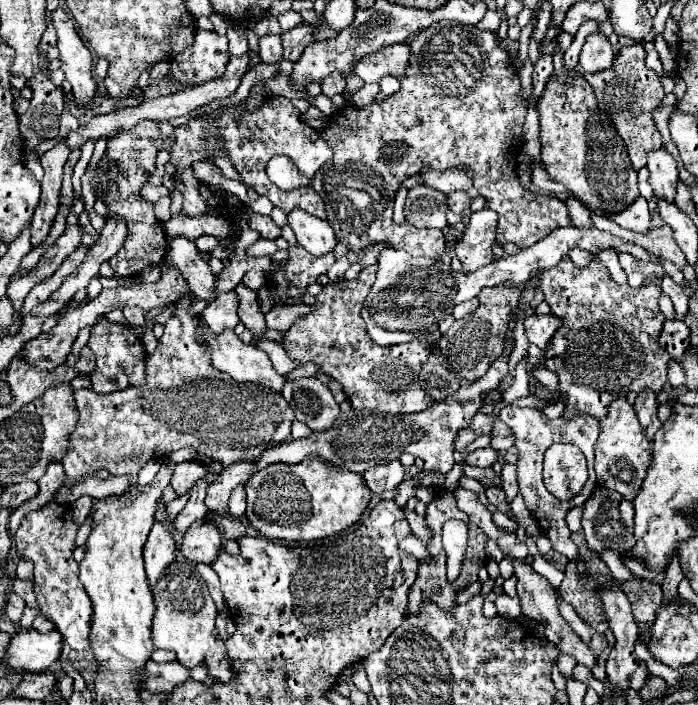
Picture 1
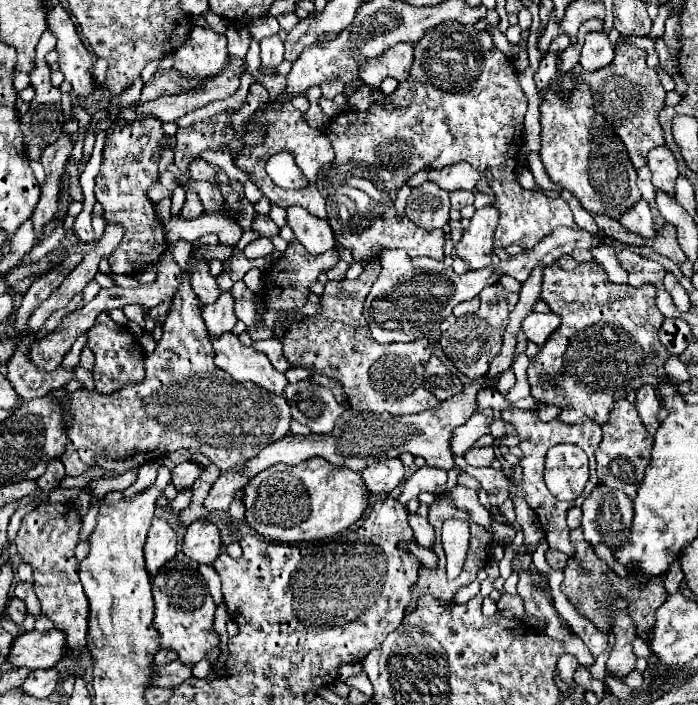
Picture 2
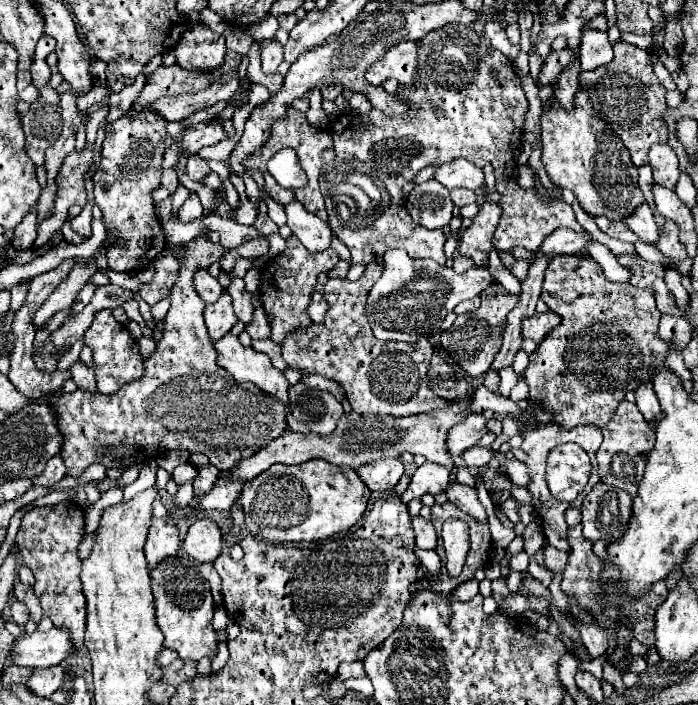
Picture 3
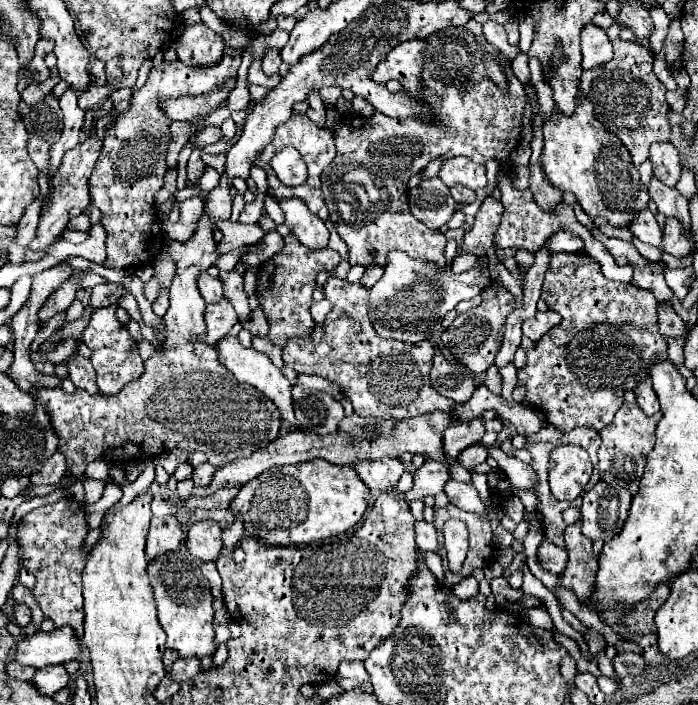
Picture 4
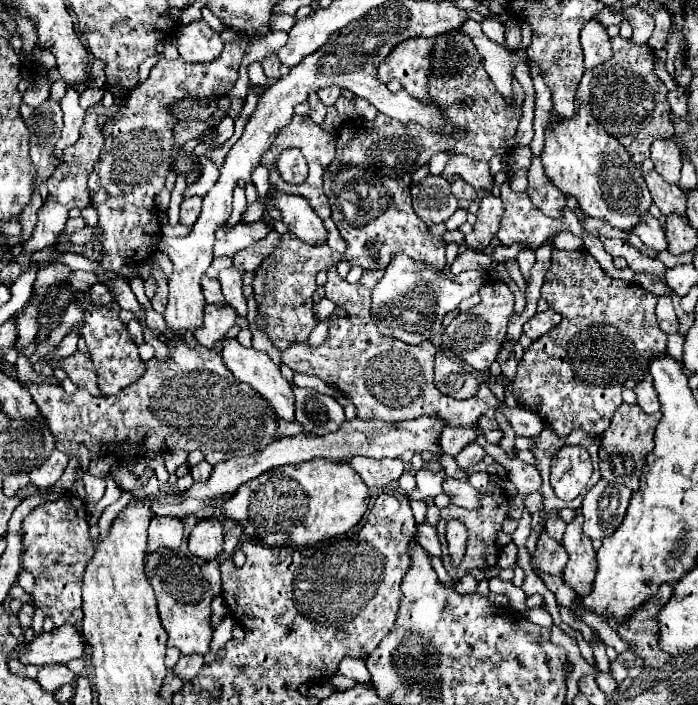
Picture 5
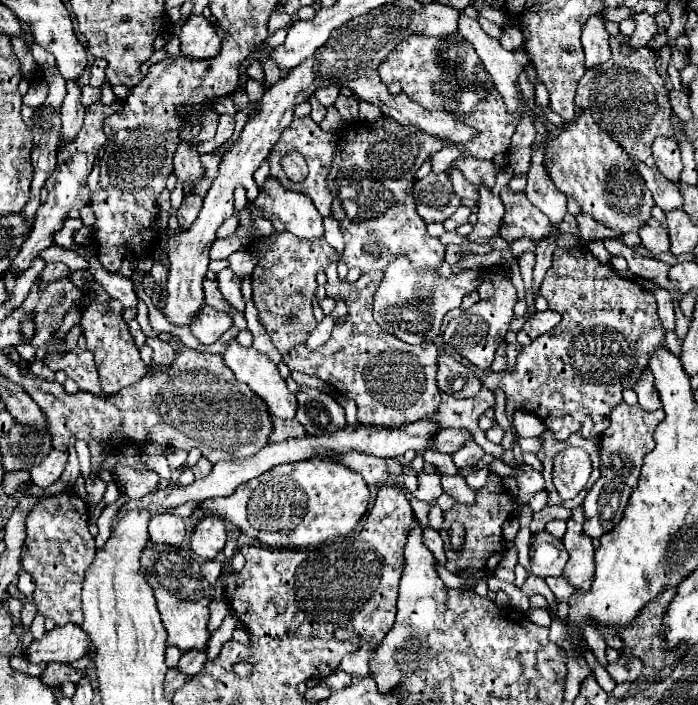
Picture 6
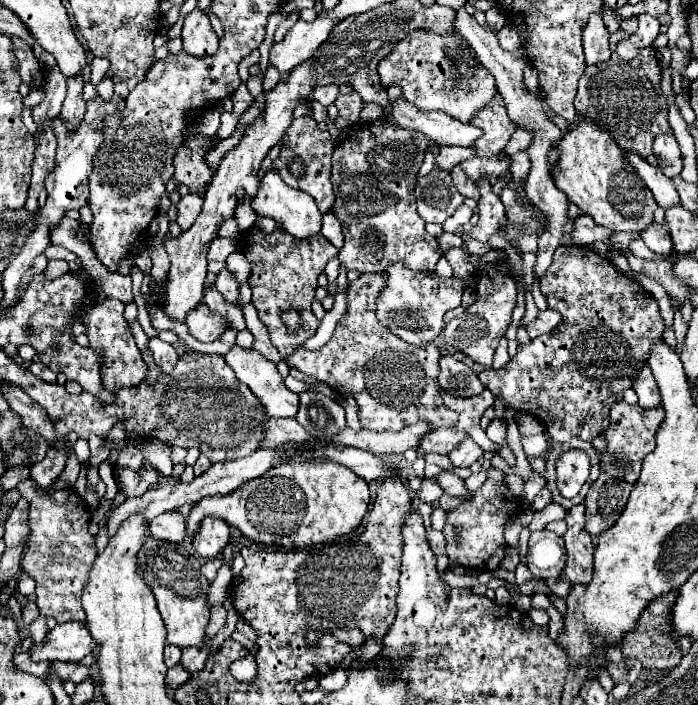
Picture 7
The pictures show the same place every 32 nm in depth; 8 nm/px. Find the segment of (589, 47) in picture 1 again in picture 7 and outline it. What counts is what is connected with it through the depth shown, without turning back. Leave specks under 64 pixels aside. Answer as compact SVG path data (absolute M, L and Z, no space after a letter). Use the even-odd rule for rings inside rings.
M596 12L588 18L588 24L584 28L582 34L582 42L584 42L584 54L586 54L586 64L598 64L610 58L610 48L608 48L608 38L610 32L602 22L602 14Z

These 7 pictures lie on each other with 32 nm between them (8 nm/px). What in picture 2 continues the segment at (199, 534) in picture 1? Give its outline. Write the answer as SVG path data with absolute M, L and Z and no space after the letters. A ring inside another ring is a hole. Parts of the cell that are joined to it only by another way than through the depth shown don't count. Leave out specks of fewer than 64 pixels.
M202 518L188 526L182 552L200 564L212 564L220 554L220 546L222 546L222 540L220 540L218 526Z

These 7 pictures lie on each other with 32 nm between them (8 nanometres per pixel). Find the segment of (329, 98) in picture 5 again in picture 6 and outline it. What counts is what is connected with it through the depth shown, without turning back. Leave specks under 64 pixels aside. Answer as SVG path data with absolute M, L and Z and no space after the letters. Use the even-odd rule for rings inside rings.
M330 84L330 86L326 86L326 88L318 88L318 90L314 92L314 96L316 96L316 100L318 100L322 106L328 108L328 106L332 106L332 104L336 102L338 92L340 92L340 86Z

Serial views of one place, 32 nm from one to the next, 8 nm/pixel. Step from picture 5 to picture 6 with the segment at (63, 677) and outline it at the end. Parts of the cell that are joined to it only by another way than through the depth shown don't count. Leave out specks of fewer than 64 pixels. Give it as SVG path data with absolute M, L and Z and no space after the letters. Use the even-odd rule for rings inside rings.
M48 664L46 670L42 672L42 682L44 682L48 688L54 688L54 686L60 686L60 684L64 684L64 682L74 682L74 684L78 684L84 676L86 676L84 670L72 668L70 664Z

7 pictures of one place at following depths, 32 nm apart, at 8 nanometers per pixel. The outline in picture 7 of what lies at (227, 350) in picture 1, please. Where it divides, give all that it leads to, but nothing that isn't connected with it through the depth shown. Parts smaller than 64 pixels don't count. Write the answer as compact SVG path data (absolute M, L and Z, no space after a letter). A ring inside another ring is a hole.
M234 346L224 356L224 360L228 362L228 366L232 366L232 370L236 372L236 378L242 384L246 384L254 392L254 396L264 404L264 412L268 416L276 416L276 418L294 418L296 416L296 408L300 406L300 398L298 398L296 392L292 392L284 386L284 378L278 374L274 362L266 360L256 350L244 350L240 346Z

